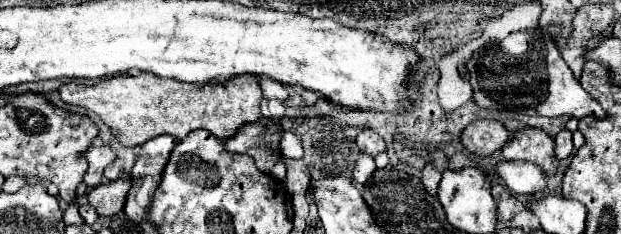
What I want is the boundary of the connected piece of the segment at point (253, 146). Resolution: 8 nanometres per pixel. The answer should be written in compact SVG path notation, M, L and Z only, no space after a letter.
M262 117L252 125L242 125L230 139L224 141L226 151L232 153L246 153L256 161L256 167L262 173L268 173L270 167L280 157L280 139L282 127L274 119Z

